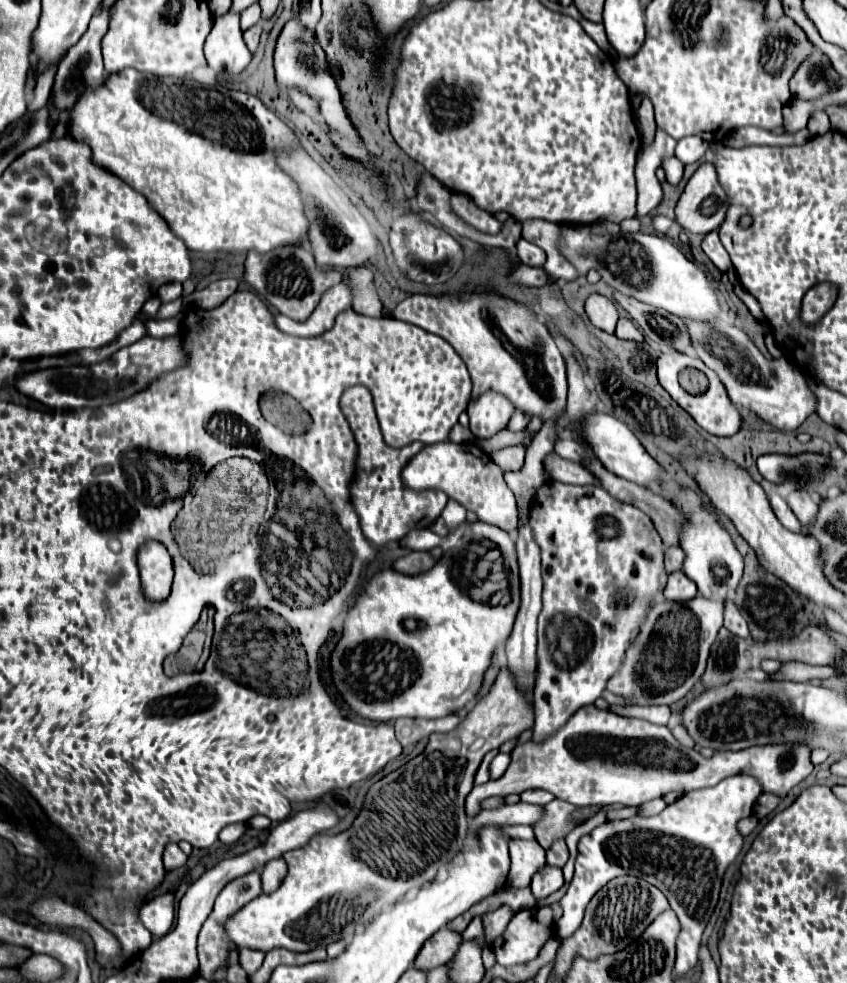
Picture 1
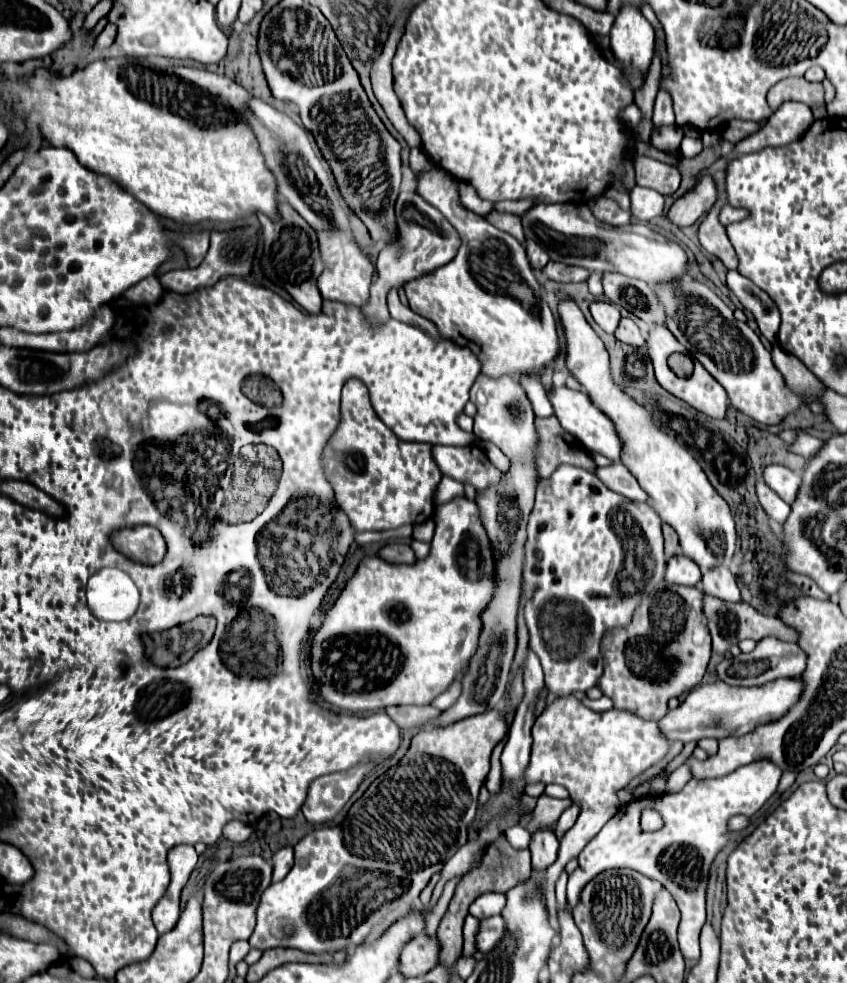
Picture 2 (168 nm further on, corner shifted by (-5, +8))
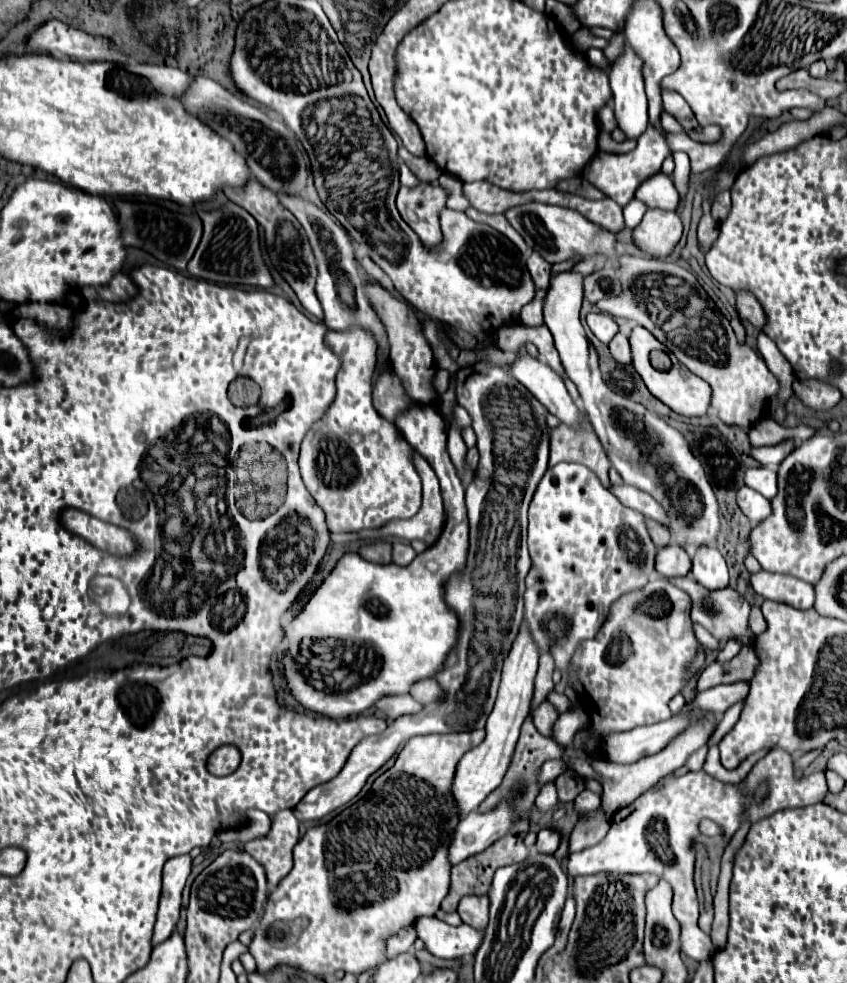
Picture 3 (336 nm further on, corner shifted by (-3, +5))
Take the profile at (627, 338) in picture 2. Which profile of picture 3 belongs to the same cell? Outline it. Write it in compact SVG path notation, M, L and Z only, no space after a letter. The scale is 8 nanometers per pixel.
M622 331L618 335L614 335L614 339L610 341L610 353L616 357L616 361L620 361L622 365L630 365L632 361L632 353L630 353L630 341L628 335L624 335Z

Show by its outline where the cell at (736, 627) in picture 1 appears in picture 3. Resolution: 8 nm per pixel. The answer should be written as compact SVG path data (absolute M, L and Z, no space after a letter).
M696 549L692 557L692 577L706 589L726 589L728 587L728 567L718 549Z

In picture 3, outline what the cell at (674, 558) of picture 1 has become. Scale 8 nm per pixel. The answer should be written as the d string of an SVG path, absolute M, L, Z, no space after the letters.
M648 519L648 533L650 533L650 537L658 549L662 549L664 545L670 543L670 531L664 525L660 525L658 521Z

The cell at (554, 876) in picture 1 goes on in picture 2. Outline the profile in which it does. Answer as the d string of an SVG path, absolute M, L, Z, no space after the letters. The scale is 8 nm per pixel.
M552 828L548 830L542 830L542 832L536 832L532 836L532 842L530 842L530 854L532 854L532 866L536 870L546 870L554 860L556 860L556 854L558 854L558 838L554 834Z

